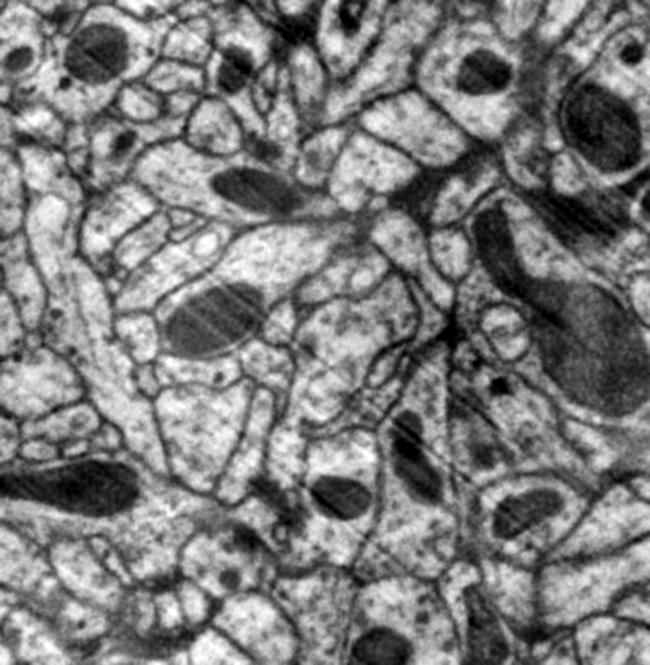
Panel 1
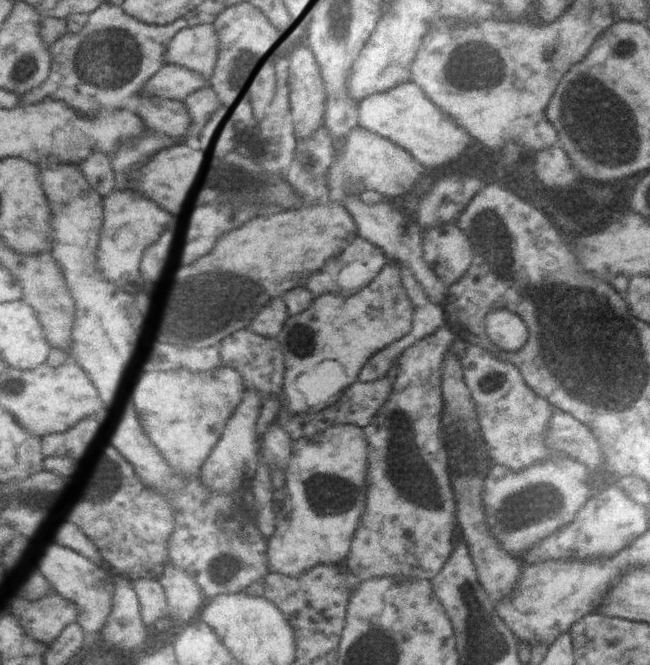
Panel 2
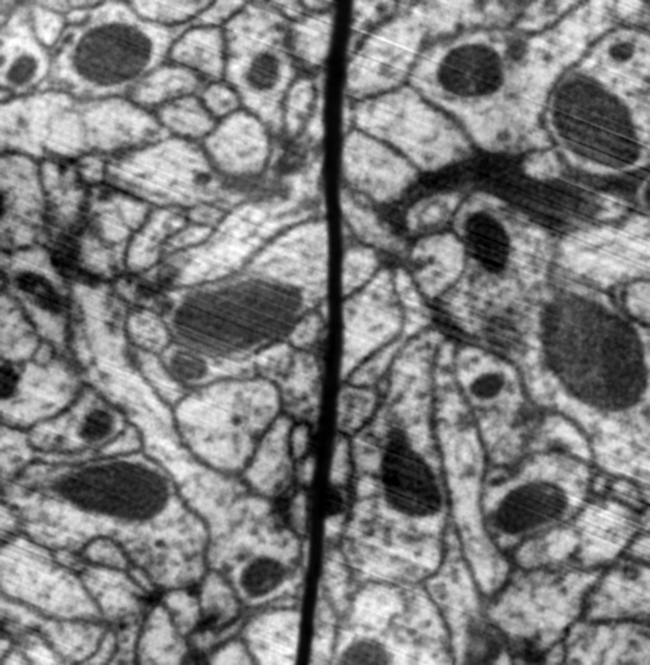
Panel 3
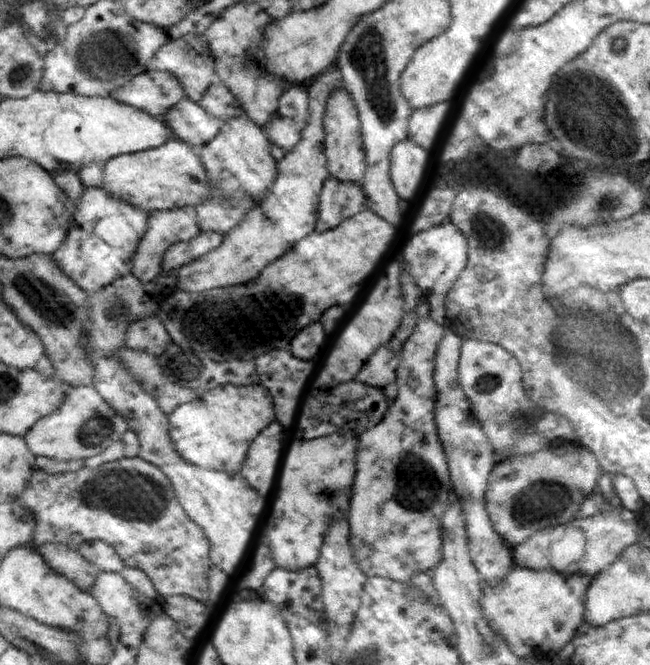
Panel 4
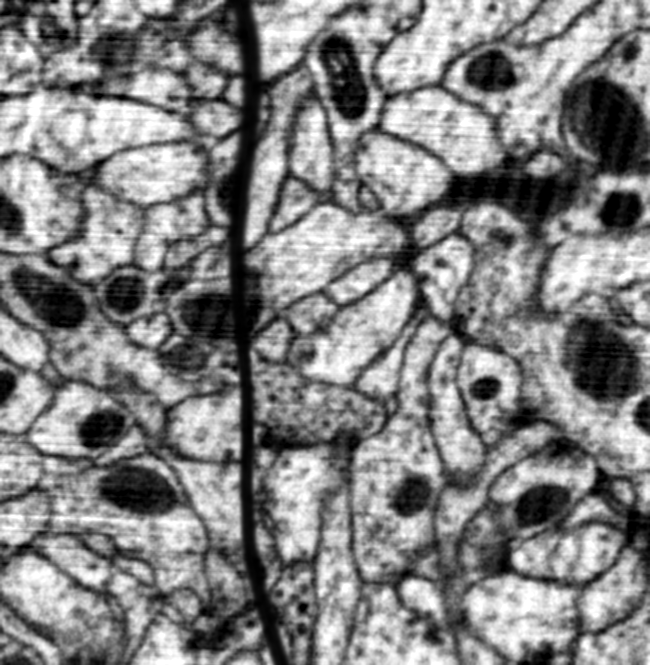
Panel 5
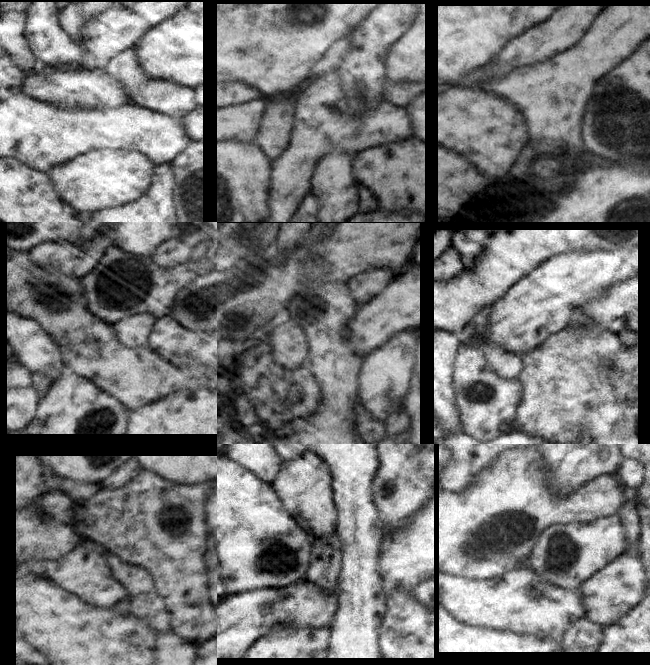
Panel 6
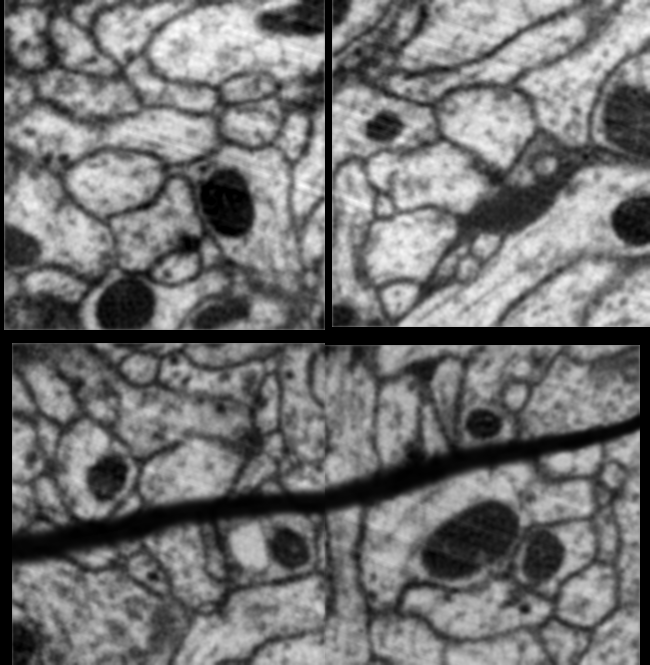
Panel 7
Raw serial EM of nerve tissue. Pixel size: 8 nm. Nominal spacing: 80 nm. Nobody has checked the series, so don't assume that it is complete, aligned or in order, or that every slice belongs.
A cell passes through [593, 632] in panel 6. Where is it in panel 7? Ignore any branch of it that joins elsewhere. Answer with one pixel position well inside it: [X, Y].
[565, 645]

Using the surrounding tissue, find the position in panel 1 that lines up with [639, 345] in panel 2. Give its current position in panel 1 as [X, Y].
[643, 347]

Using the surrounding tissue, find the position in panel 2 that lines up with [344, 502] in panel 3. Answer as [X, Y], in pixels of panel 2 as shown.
[355, 499]

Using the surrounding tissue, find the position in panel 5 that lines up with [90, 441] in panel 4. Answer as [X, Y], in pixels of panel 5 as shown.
[94, 436]

